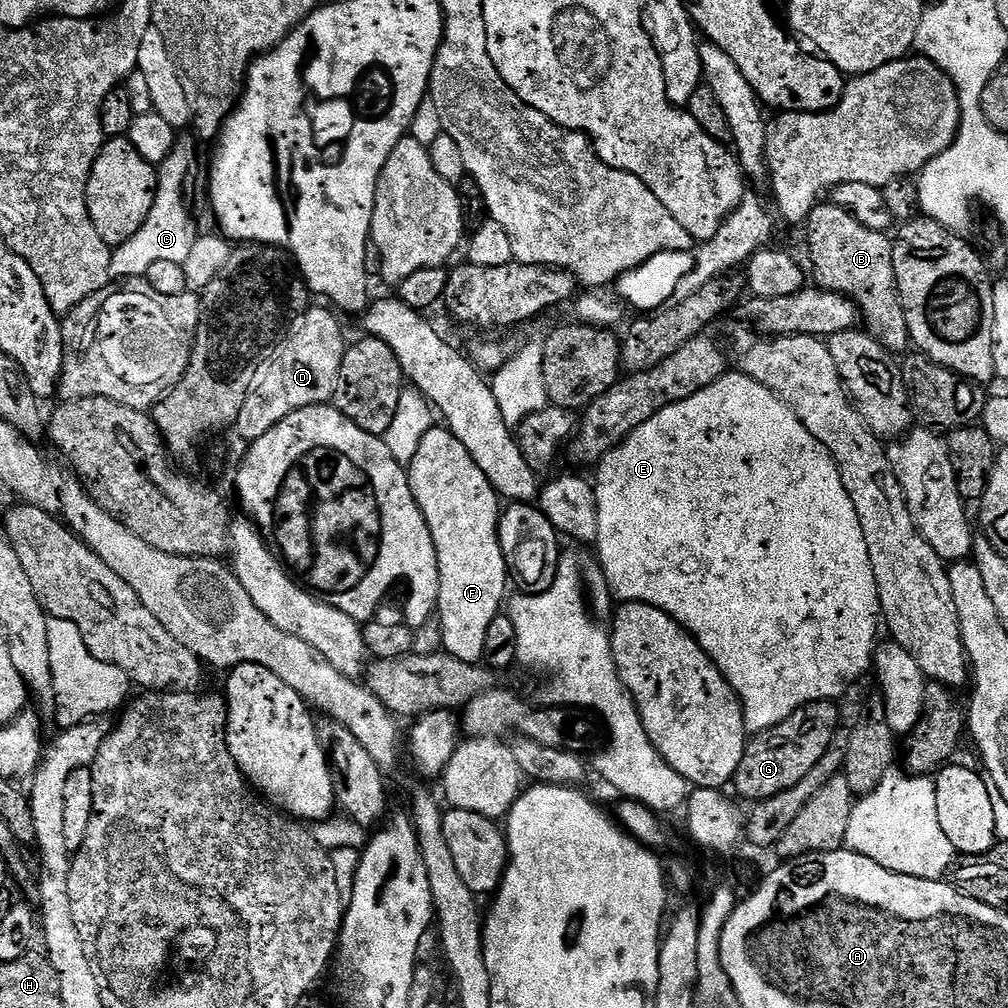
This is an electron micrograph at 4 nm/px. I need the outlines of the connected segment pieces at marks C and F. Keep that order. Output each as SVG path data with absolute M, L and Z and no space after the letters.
M177 135L174 150L170 150L167 158L158 165L161 181L154 198L154 206L150 210L150 218L146 218L142 230L138 230L134 238L124 244L115 245L110 262L113 277L144 278L147 277L150 266L154 266L154 262L178 262L182 265L186 262L198 235L198 229L192 225L192 216L188 213L188 204L184 201L184 179L196 160L196 144L198 145L198 140L195 135Z
M444 426L432 427L426 438L418 442L418 454L414 454L406 471L412 493L426 518L426 526L436 547L440 575L438 619L440 628L444 631L443 651L454 658L462 658L462 662L480 664L484 658L486 629L496 616L501 615L502 605L505 603L504 591L510 585L510 573L508 564L504 561L498 531L502 511L498 493L486 474L478 470L478 462L470 458L470 450L466 450L466 446L462 446L462 442L458 442L458 438L454 438L454 434Z

